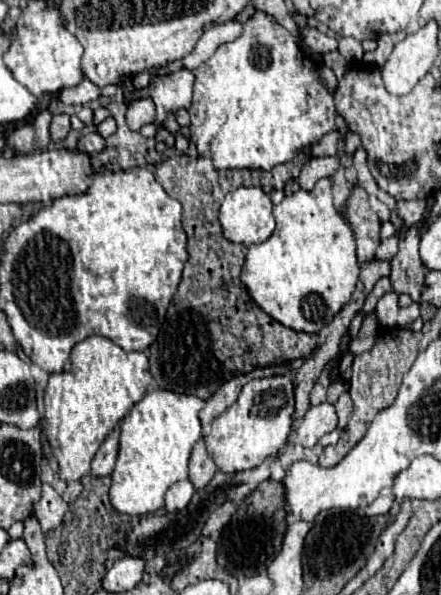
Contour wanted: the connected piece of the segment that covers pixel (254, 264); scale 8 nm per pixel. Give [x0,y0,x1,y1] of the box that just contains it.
[241,178,361,332]

